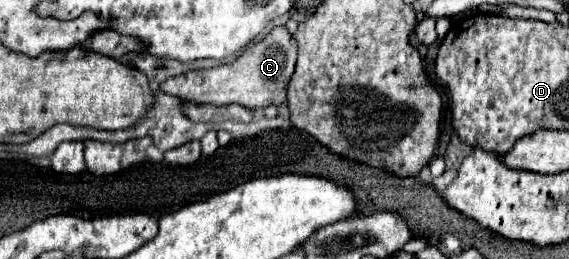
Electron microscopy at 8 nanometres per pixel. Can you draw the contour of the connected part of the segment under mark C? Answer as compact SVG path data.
M273 28L265 40L253 44L231 64L221 64L209 70L189 70L187 74L165 80L163 90L183 102L195 104L241 104L245 108L281 106L287 100L287 84L295 72L295 40L285 28Z

